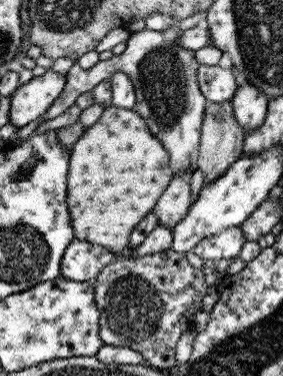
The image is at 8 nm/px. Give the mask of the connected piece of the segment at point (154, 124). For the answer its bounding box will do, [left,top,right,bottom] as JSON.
[42,27,204,177]

